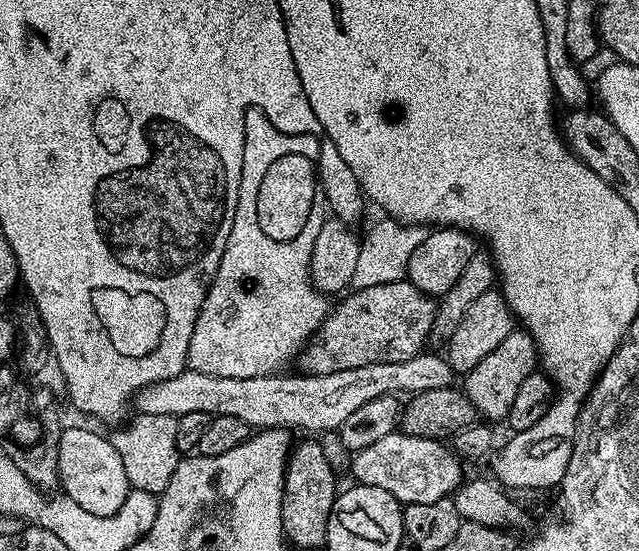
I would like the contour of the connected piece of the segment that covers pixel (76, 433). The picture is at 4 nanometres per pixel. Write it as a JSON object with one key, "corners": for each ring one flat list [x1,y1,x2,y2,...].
{"corners":[[67,426,58,442,58,482,63,496,96,517,112,517,132,489,123,462,105,434,86,427]]}

